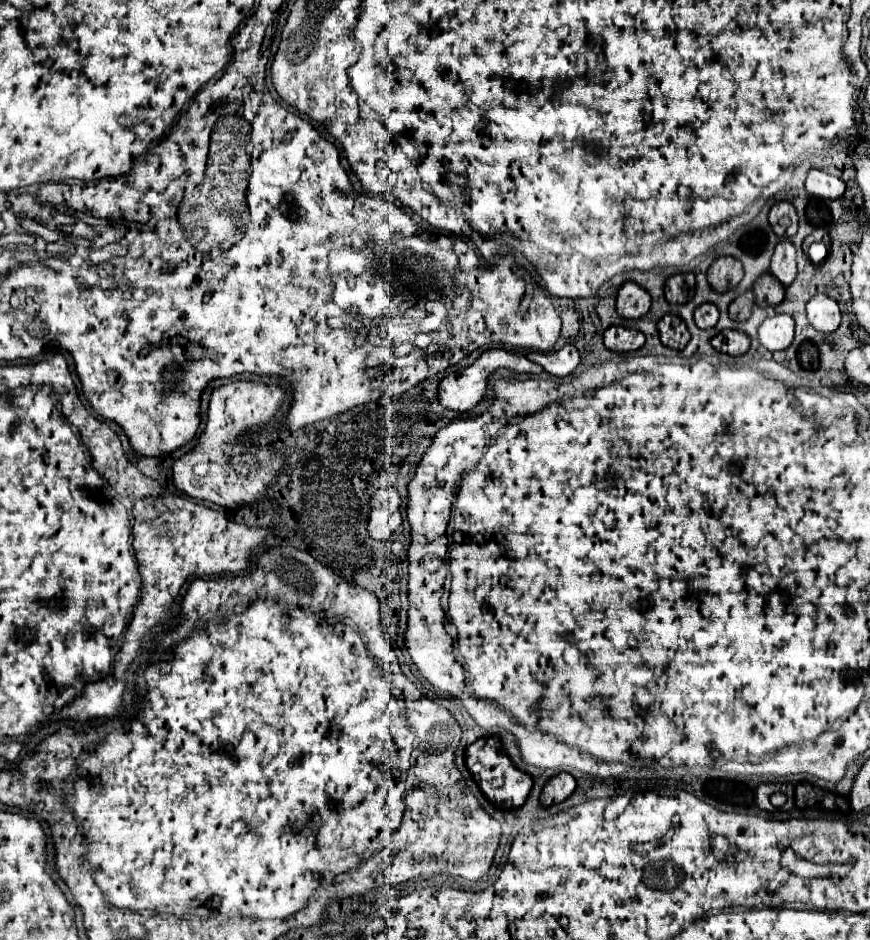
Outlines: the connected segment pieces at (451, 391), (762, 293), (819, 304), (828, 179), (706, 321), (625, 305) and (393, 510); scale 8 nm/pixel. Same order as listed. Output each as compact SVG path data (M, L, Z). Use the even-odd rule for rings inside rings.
M492 348L485 350L482 355L469 367L461 370L458 374L448 374L442 378L438 384L438 400L442 406L454 412L468 412L472 410L482 396L486 394L486 378L496 370L496 368L512 368L518 373L539 374L542 372L542 366L524 358L522 354L516 352L507 352L504 349Z
M764 272L762 276L758 276L758 280L754 282L754 300L758 306L778 306L784 300L784 284L778 282L776 276L772 276L770 272Z
M816 294L806 306L806 314L810 324L820 332L834 332L840 326L838 302L826 294Z
M810 170L808 176L806 176L806 190L812 194L812 196L820 196L820 198L838 198L844 194L846 190L846 184L836 178L836 176L830 176L822 170Z
M700 304L694 312L698 328L712 328L718 322L718 308L714 304Z
M624 282L618 290L616 310L622 318L640 318L650 310L650 294L636 282Z
M380 488L370 496L370 514L366 532L374 540L390 540L402 524L400 518L400 494L396 488Z

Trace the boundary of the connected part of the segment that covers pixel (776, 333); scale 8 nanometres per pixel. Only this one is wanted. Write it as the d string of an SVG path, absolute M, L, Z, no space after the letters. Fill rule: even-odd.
M774 314L760 324L760 344L766 350L786 350L794 340L794 320L788 314Z

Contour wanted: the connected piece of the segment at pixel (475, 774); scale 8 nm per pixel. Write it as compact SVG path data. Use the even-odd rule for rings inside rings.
M488 736L488 738L480 738L476 740L474 744L470 744L464 752L466 756L466 768L468 772L472 774L472 778L476 780L476 784L480 786L480 790L484 792L484 796L500 810L514 810L514 808L520 808L528 794L530 794L530 788L532 788L532 778L518 770L510 758L506 756L502 744L500 744L500 738L498 736Z

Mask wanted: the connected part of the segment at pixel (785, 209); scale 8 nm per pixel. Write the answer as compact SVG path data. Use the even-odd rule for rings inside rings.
M780 200L776 202L770 212L768 212L768 220L770 220L770 226L772 230L776 232L776 236L780 238L790 238L796 234L798 230L798 216L796 216L796 210L790 202L786 200Z

